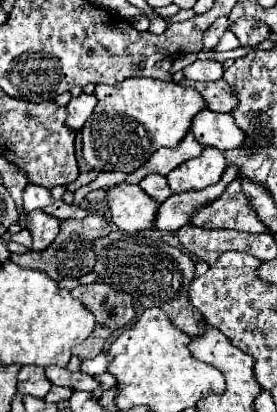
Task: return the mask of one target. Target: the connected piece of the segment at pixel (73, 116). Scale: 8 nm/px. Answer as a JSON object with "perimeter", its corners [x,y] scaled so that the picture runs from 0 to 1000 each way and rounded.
{"perimeter":[[[289,228],[282,238],[260,238],[238,257],[238,267],[245,267],[238,306],[260,320],[282,320],[296,311],[296,301],[310,296],[310,286],[332,277],[339,257],[347,257],[347,233],[339,228]]]}

